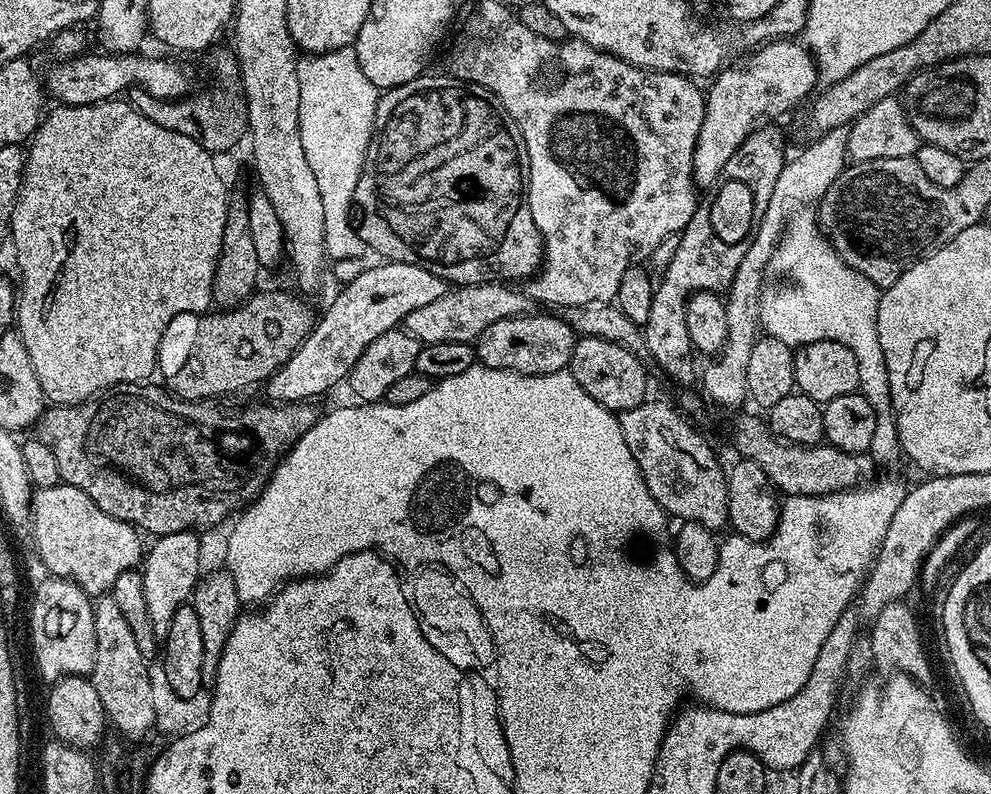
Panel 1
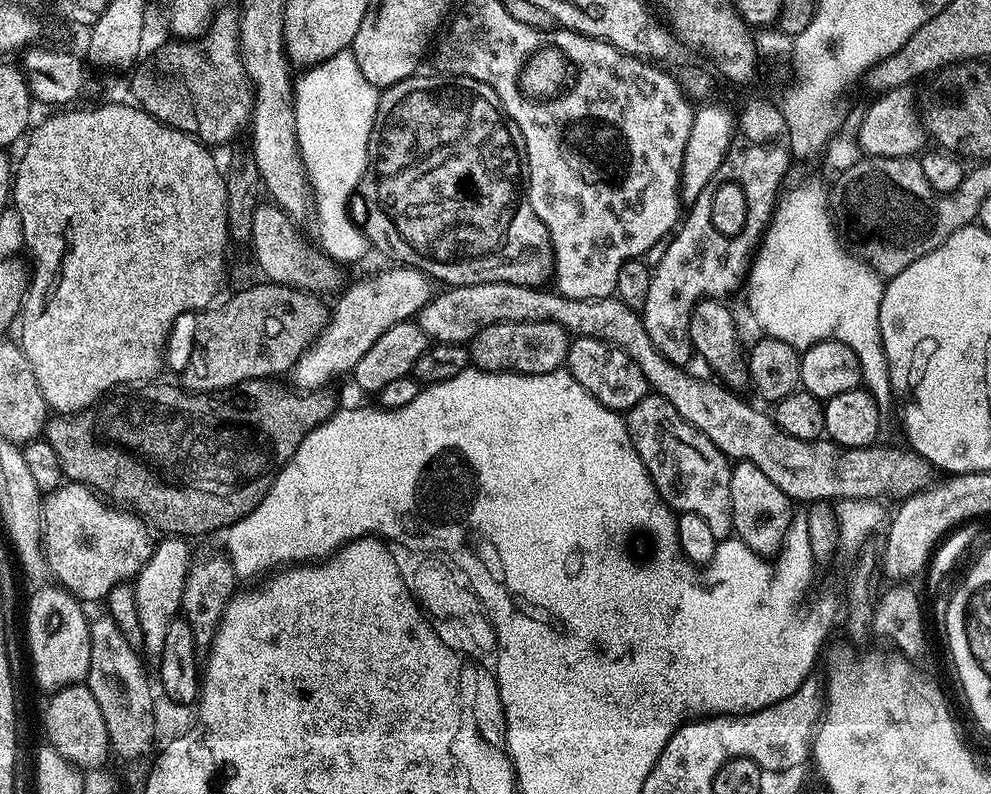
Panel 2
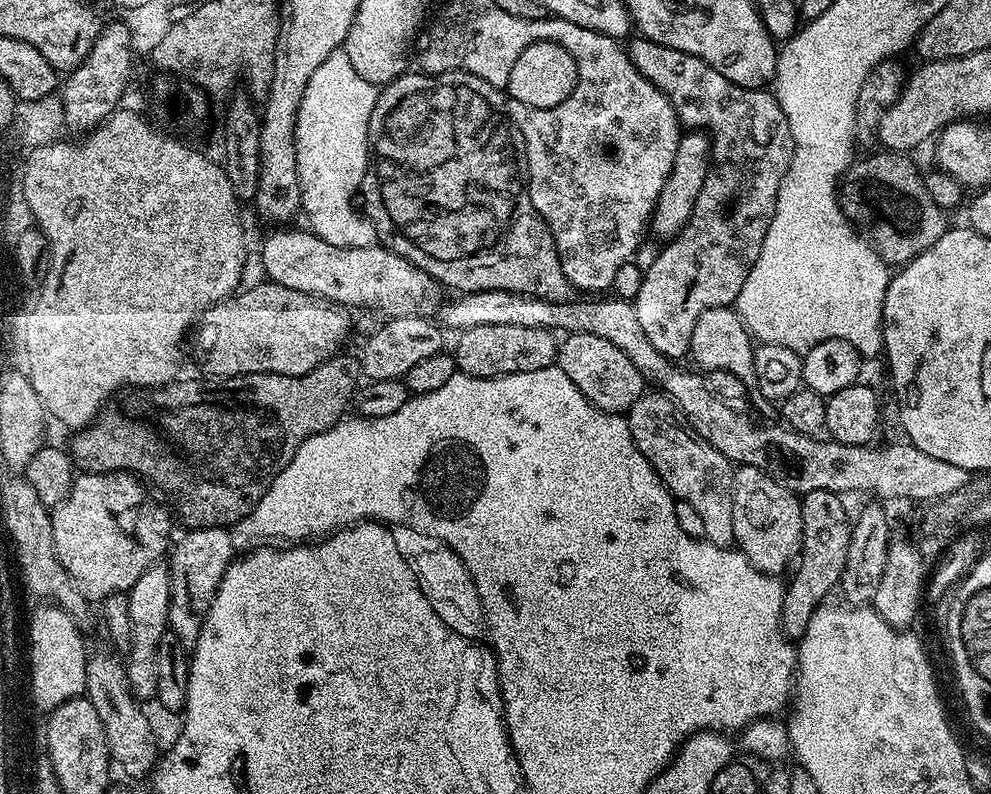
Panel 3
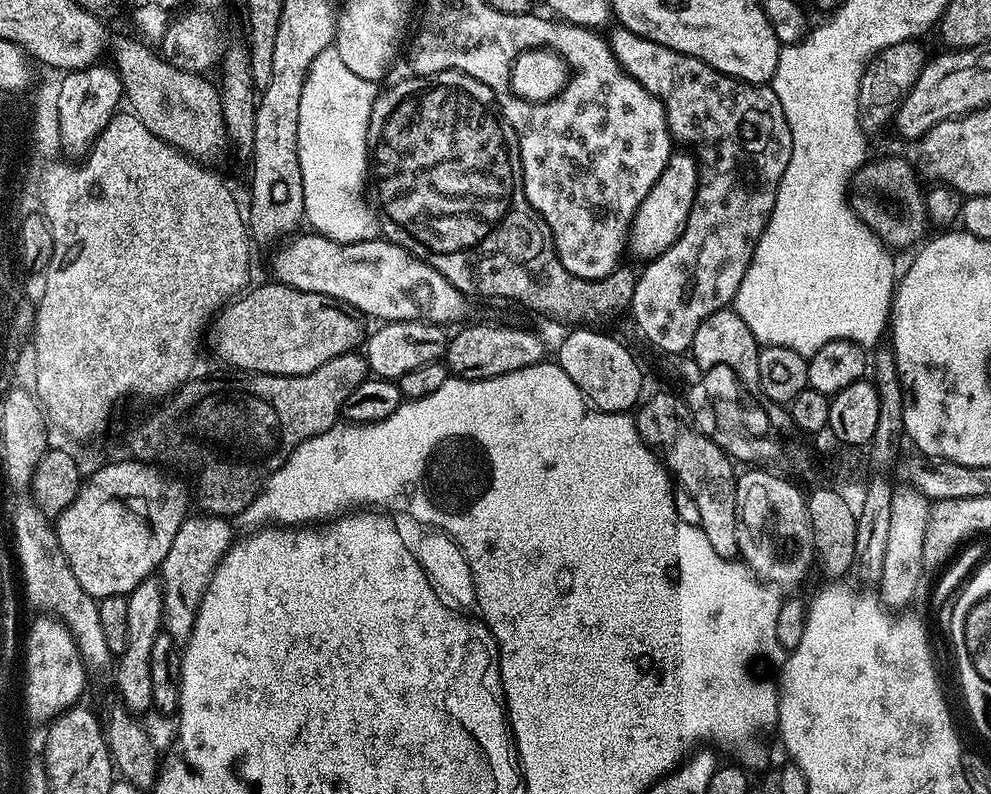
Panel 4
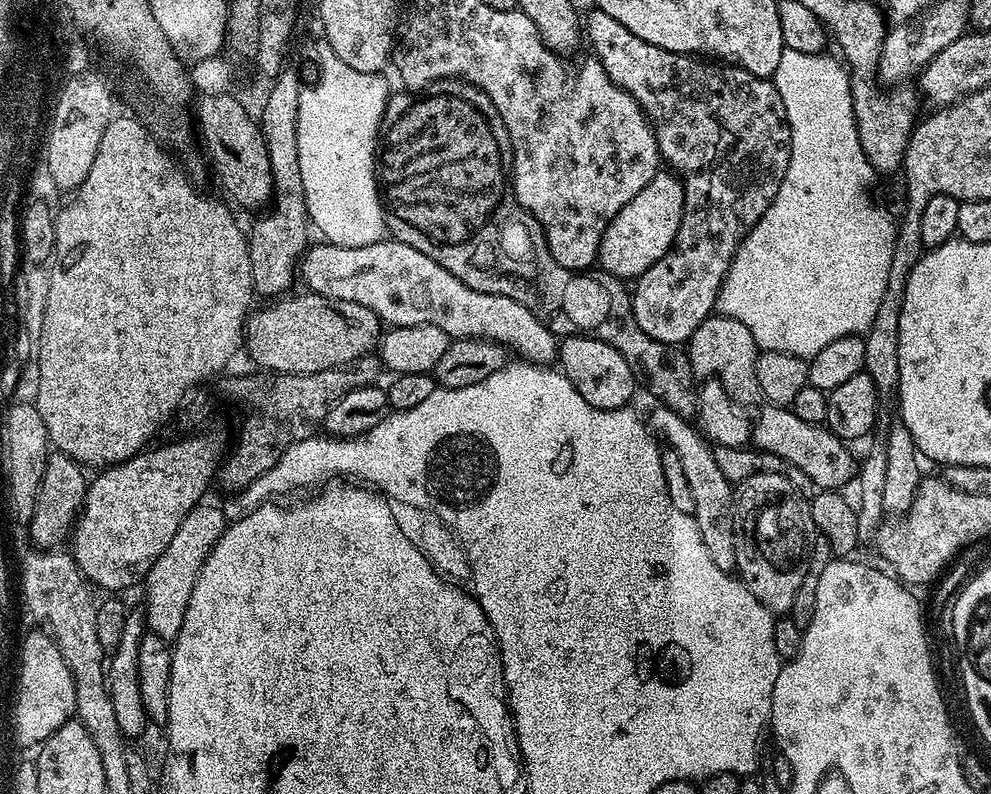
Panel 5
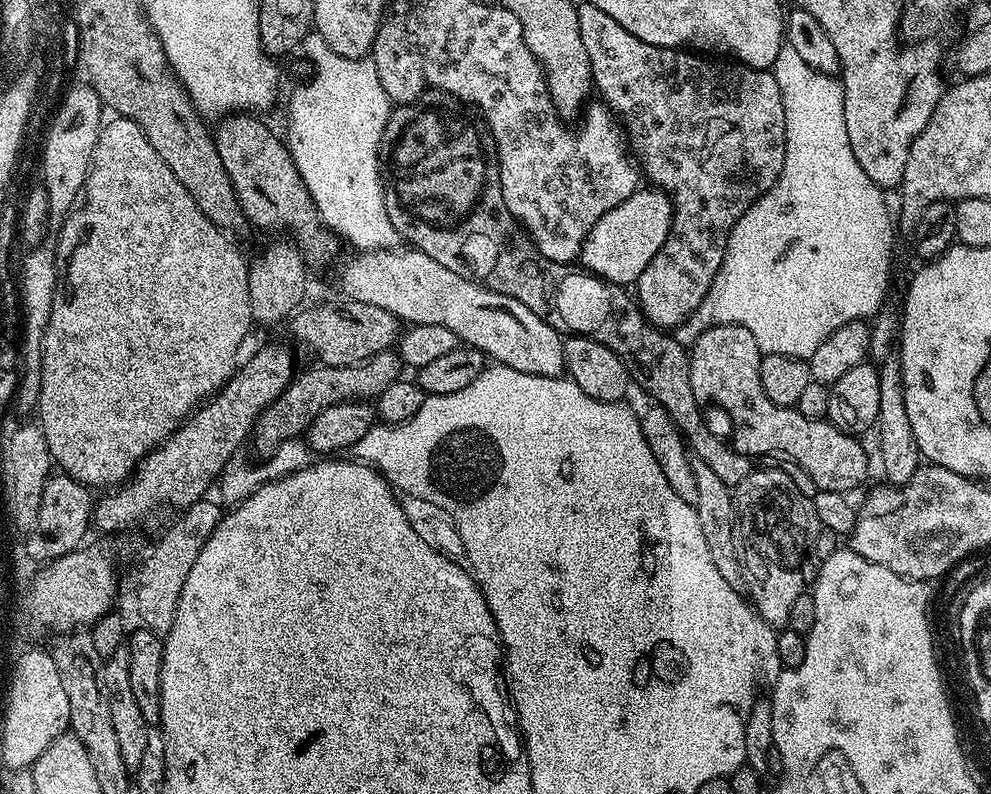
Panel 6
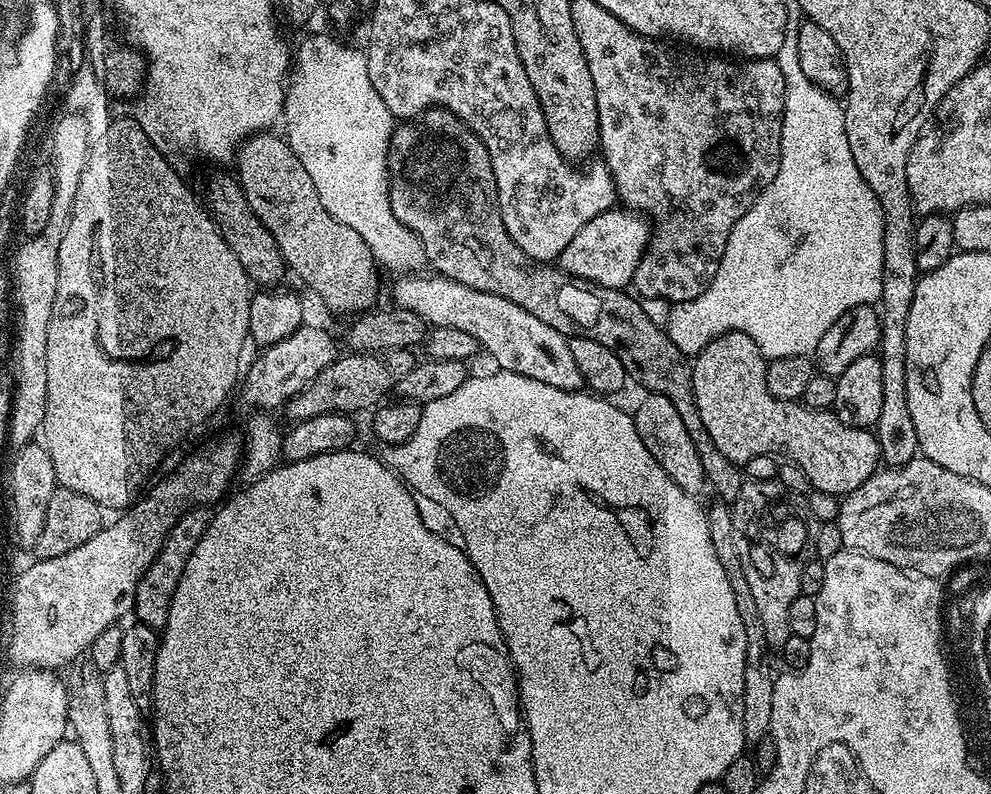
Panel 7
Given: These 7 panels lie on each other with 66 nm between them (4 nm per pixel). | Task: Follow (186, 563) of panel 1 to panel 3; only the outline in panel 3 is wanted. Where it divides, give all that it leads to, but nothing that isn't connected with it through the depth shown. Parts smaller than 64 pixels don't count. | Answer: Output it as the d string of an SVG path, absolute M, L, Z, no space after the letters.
M155 564L147 569L128 591L130 602L130 622L133 625L134 638L131 650L127 653L124 665L130 691L138 701L148 702L155 699L157 692L157 650L168 631L170 606L169 569Z

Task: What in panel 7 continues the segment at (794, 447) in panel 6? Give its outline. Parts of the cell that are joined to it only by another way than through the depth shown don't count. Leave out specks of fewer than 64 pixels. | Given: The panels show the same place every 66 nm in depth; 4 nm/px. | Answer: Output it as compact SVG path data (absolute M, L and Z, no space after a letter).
M727 332L714 338L691 361L694 402L698 406L698 414L702 414L702 426L706 426L714 446L718 446L730 462L739 466L746 466L759 456L785 452L804 471L813 489L837 498L858 490L858 486L869 480L882 464L875 431L846 426L846 422L839 420L832 410L823 412L808 408L803 402L779 400L766 384L767 365L768 360L758 350L754 338L741 332Z

